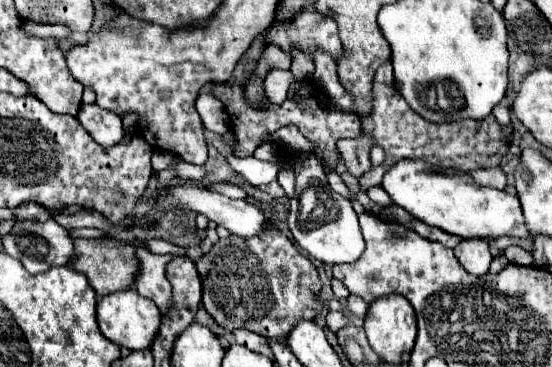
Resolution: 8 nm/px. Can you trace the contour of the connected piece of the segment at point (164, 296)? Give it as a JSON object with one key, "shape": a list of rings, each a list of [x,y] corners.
{"shape":[[[146,248],[136,250],[138,274],[136,274],[136,280],[134,280],[134,288],[142,296],[150,298],[162,312],[166,312],[170,308],[172,288],[170,288],[170,282],[164,276],[164,268],[166,268],[170,258],[172,258],[170,254],[158,256],[158,254],[152,254]]]}

